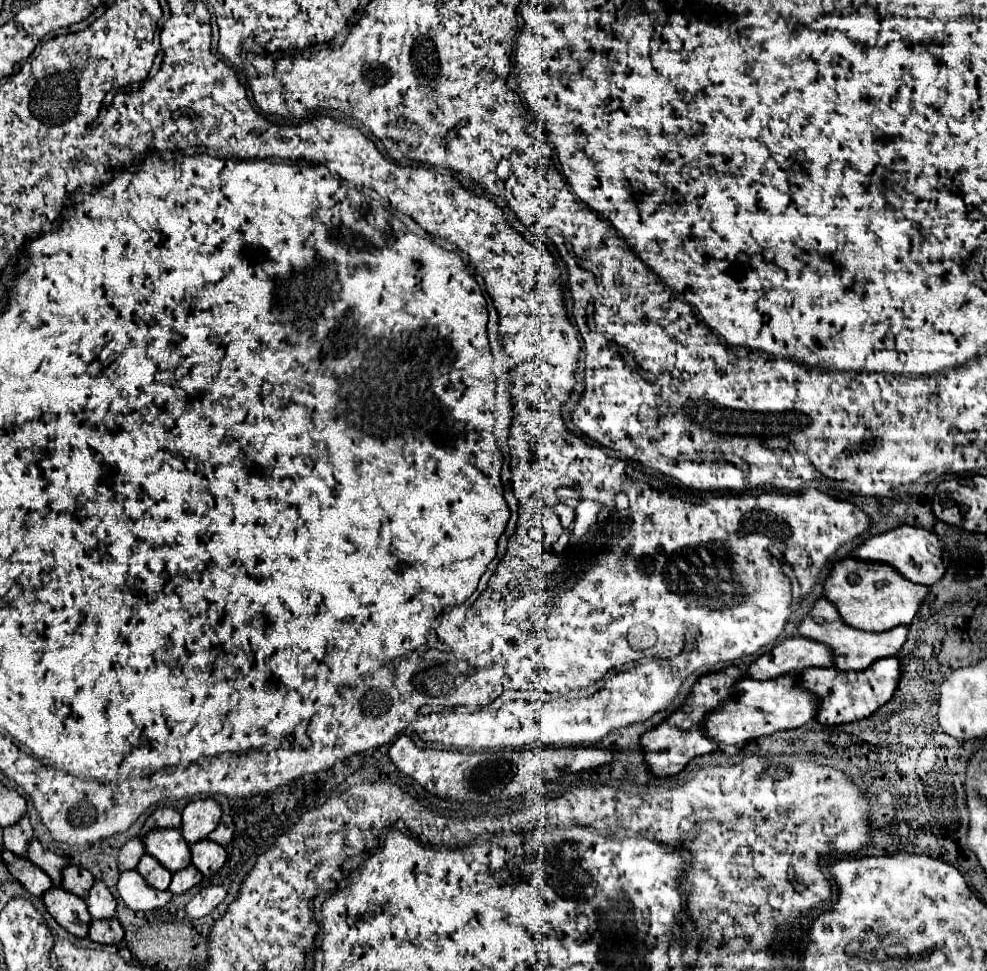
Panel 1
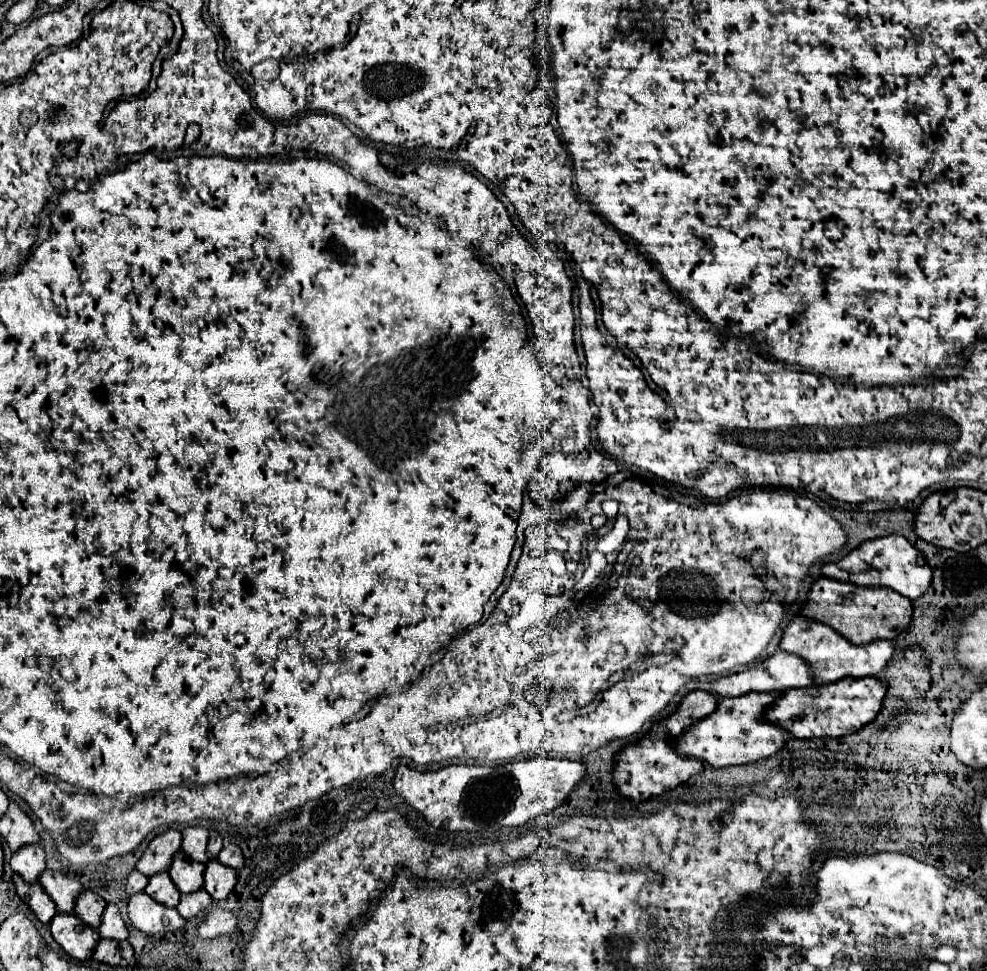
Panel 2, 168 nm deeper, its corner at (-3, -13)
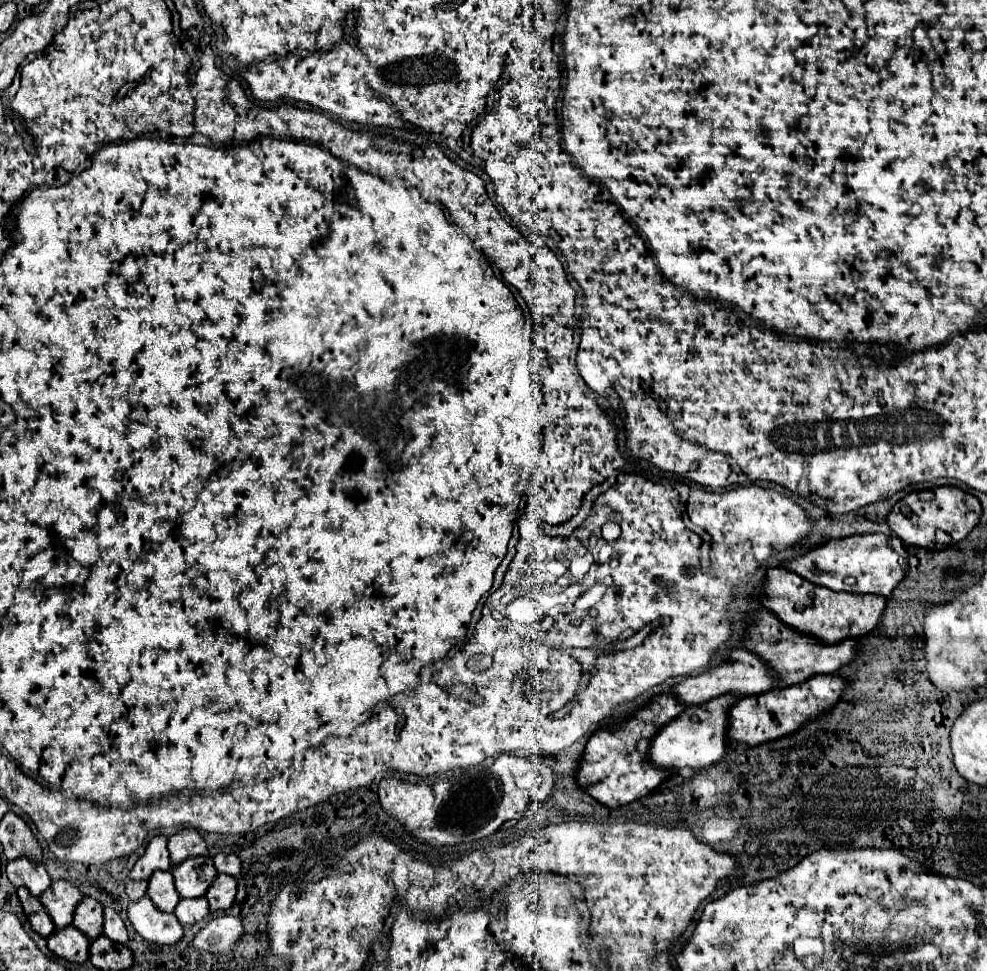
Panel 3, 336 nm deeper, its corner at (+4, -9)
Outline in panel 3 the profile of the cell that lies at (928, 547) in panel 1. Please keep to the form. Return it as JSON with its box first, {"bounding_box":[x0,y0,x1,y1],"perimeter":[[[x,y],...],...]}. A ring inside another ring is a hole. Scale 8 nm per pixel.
{"bounding_box":[782,533,908,597],"perimeter":[[[880,533],[850,535],[844,539],[830,539],[800,557],[786,559],[782,561],[782,567],[798,573],[810,583],[828,587],[832,591],[848,591],[848,593],[862,593],[862,595],[872,593],[880,597],[890,597],[892,589],[906,575],[908,551],[898,537],[886,537]]]}

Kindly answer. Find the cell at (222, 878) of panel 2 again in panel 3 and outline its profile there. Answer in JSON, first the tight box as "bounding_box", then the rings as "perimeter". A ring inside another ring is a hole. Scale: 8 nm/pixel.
{"bounding_box":[206,875,236,911],"perimeter":[[[218,875],[218,879],[210,885],[206,899],[210,901],[212,911],[226,911],[236,901],[236,879],[230,875]]]}

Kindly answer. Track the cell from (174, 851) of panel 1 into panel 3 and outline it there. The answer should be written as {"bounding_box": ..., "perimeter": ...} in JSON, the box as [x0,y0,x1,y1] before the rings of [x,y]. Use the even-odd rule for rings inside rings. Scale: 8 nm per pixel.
{"bounding_box":[172,857,218,899],"perimeter":[[[190,857],[182,861],[176,869],[172,869],[176,891],[184,899],[204,897],[212,879],[216,879],[218,871],[212,863],[212,857]]]}

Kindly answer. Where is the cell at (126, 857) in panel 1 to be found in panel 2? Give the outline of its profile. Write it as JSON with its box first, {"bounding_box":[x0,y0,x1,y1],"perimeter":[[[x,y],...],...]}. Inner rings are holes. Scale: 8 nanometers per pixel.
{"bounding_box":[125,869,149,895],"perimeter":[[[135,869],[135,871],[131,871],[131,873],[129,873],[125,889],[127,889],[127,893],[129,893],[129,895],[135,895],[135,893],[139,893],[139,891],[143,891],[143,889],[145,889],[147,881],[149,881],[149,879],[147,879],[143,873],[139,873],[139,871]]]}

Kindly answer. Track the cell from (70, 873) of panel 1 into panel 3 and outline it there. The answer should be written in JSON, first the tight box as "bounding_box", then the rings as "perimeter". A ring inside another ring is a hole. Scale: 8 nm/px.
{"bounding_box":[74,897,104,939],"perimeter":[[[84,897],[80,901],[80,905],[76,907],[74,913],[74,927],[80,929],[86,937],[96,939],[102,935],[102,923],[104,923],[104,915],[102,915],[102,905],[96,899]]]}

